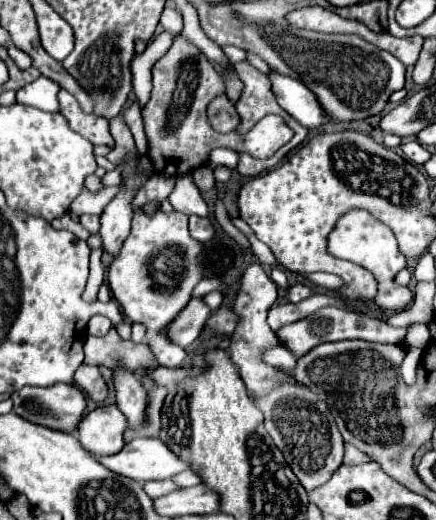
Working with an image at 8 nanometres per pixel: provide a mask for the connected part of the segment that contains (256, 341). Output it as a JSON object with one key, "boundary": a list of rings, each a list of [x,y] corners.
{"boundary":[[[258,262],[250,264],[244,270],[242,288],[240,288],[236,304],[234,304],[236,314],[240,316],[240,324],[236,326],[236,332],[232,334],[234,344],[230,348],[230,356],[240,370],[240,376],[248,388],[250,396],[260,406],[260,410],[264,414],[266,430],[272,436],[276,448],[280,448],[280,452],[284,454],[292,472],[298,476],[298,480],[310,492],[312,488],[326,484],[330,480],[332,472],[342,464],[344,440],[340,440],[340,432],[334,422],[332,410],[316,392],[312,392],[308,386],[298,384],[292,376],[280,372],[278,368],[274,368],[262,360],[262,354],[268,348],[278,346],[276,332],[272,332],[266,324],[268,310],[276,302],[276,296],[278,296],[276,284],[268,278],[264,266]]]}

